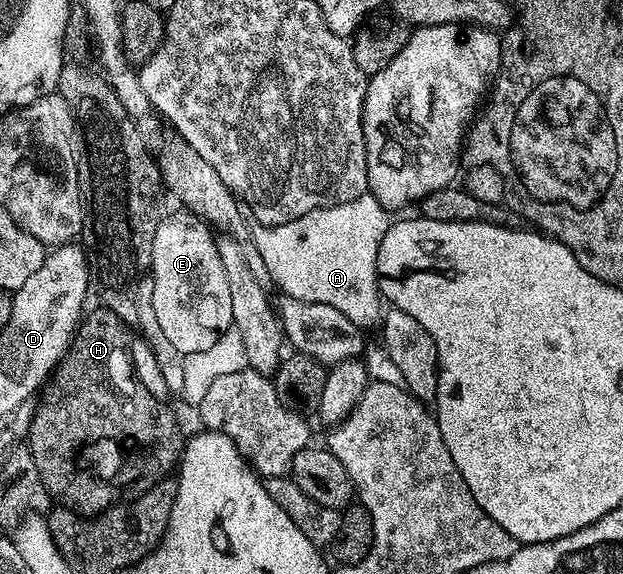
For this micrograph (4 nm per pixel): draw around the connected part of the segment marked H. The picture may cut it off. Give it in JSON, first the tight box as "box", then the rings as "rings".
{"box":[28,310,184,510],"rings":[[[97,310],[91,315],[89,312],[79,322],[78,330],[70,340],[70,348],[45,384],[42,400],[37,400],[34,408],[34,420],[28,436],[28,448],[39,470],[40,481],[46,479],[51,491],[86,510],[105,507],[119,495],[133,494],[149,487],[173,463],[175,456],[182,456],[184,446],[184,434],[178,428],[173,413],[166,408],[167,404],[152,397],[152,393],[148,393],[148,389],[144,389],[134,376],[127,324],[116,317],[116,313]]]}

